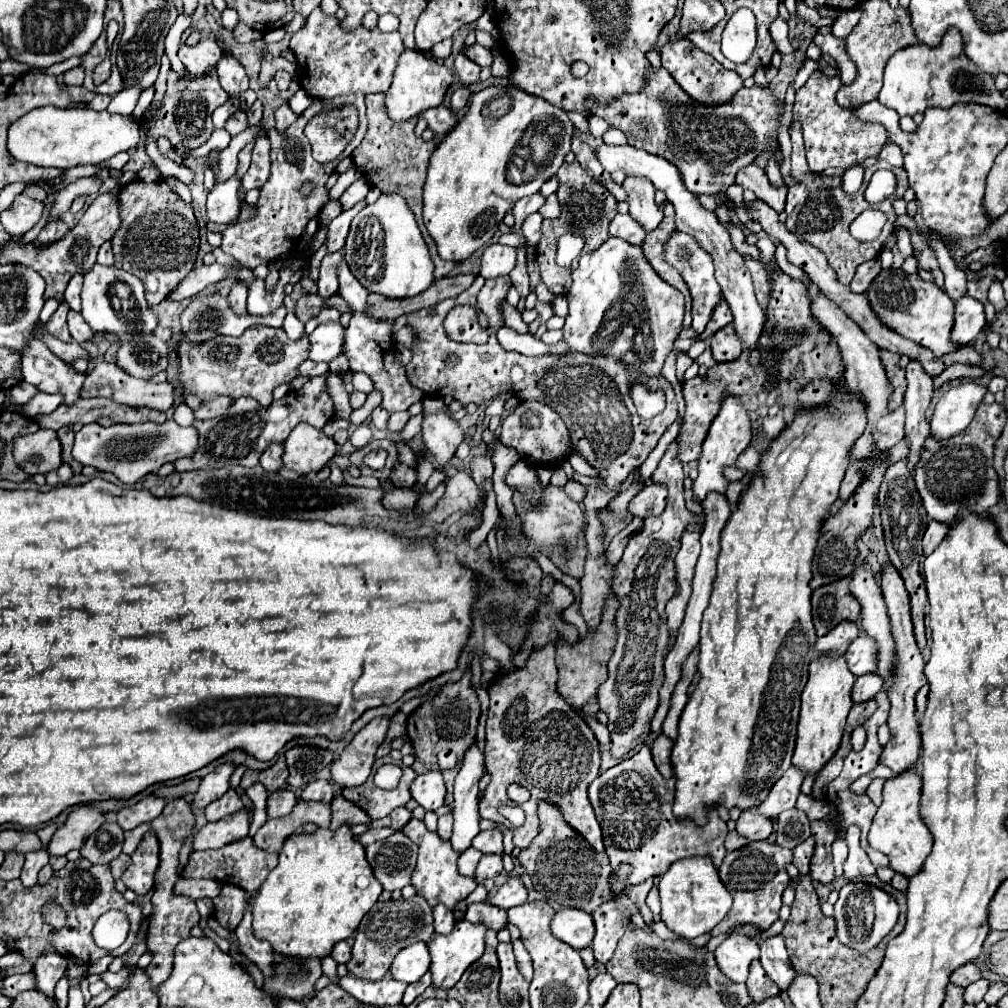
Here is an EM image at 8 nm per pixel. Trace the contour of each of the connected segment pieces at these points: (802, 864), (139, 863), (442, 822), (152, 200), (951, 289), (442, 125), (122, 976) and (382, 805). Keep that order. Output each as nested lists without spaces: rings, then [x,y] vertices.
[[[808,837],[806,841],[802,841],[800,845],[794,847],[794,865],[798,867],[800,875],[808,875],[810,873],[810,859],[814,855],[814,839]]]
[[[152,833],[144,835],[138,849],[132,853],[132,865],[122,875],[122,881],[126,883],[128,889],[136,891],[136,895],[144,895],[154,887],[154,873],[160,863],[158,853],[160,853],[158,839]]]
[[[446,813],[446,815],[438,817],[438,829],[436,829],[436,833],[438,833],[442,839],[450,839],[450,835],[452,835],[452,823],[454,823],[452,813]]]
[[[134,179],[120,191],[120,215],[122,225],[112,239],[114,265],[142,279],[146,301],[150,305],[158,305],[194,269],[200,245],[194,211],[170,189],[166,181],[144,183]]]
[[[928,239],[928,241],[930,241],[930,245],[934,245],[934,251],[936,251],[940,269],[942,269],[942,273],[944,273],[944,277],[946,277],[944,289],[946,289],[946,293],[948,293],[954,301],[958,301],[958,299],[966,293],[966,283],[968,283],[966,273],[964,273],[962,269],[958,269],[958,265],[956,265],[954,259],[950,257],[948,249],[946,249],[940,241],[932,241],[932,239]]]
[[[444,105],[430,107],[430,109],[422,111],[418,117],[424,117],[428,121],[428,129],[432,129],[438,135],[448,133],[454,127],[454,123],[458,121],[458,119],[454,119],[452,111],[448,107],[444,107]]]
[[[124,965],[124,967],[122,967],[122,971],[118,971],[118,973],[102,973],[102,979],[108,983],[108,987],[110,987],[110,989],[120,991],[120,989],[122,989],[122,985],[126,983],[128,975],[130,975],[130,967],[128,967],[128,965]]]
[[[391,757],[376,759],[376,763],[372,766],[372,771],[368,781],[358,785],[358,787],[344,787],[342,789],[342,795],[354,803],[358,803],[372,819],[380,819],[380,817],[386,817],[390,815],[396,807],[402,807],[410,801],[410,783],[416,779],[416,771],[412,767],[402,766],[402,779],[398,783],[396,789],[380,789],[374,785],[373,777],[378,768],[381,766],[381,760],[391,760]]]

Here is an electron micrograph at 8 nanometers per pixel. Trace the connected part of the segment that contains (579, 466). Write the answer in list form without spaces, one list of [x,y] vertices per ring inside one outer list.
[[[572,455],[568,458],[569,463],[574,471],[585,476],[597,477],[600,471],[597,468],[590,466],[582,456]]]

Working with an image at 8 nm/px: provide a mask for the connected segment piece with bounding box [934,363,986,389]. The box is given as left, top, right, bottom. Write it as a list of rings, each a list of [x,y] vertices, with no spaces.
[[[952,363],[950,367],[946,367],[946,371],[942,371],[940,375],[934,377],[934,389],[940,389],[944,383],[954,381],[954,379],[978,379],[978,375],[984,375],[986,371],[982,367],[974,367],[974,365],[964,365],[964,363]]]

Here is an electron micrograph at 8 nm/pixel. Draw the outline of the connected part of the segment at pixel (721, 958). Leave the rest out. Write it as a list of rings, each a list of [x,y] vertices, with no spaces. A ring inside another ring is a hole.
[[[742,935],[724,939],[716,951],[714,951],[716,963],[720,971],[734,983],[746,983],[748,979],[748,967],[752,959],[758,959],[758,947],[756,943],[750,943],[750,939],[742,939]]]

